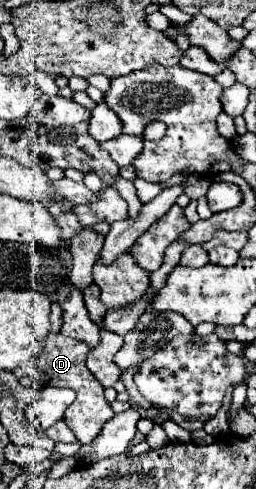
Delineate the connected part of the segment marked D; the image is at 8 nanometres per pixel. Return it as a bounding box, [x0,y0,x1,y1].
[20,333,114,443]

